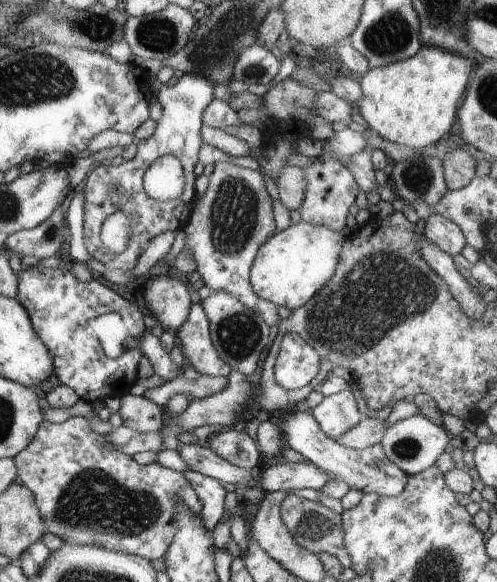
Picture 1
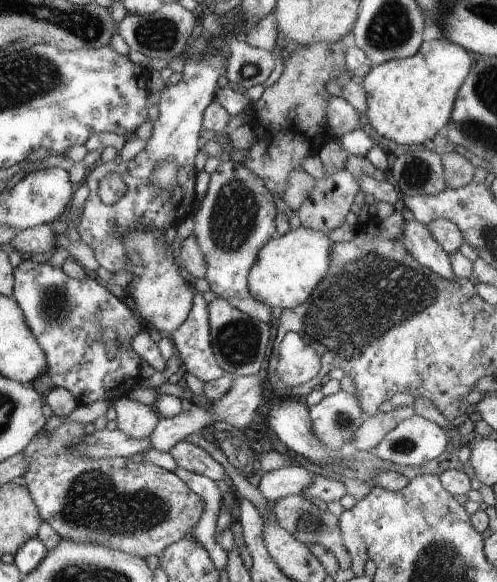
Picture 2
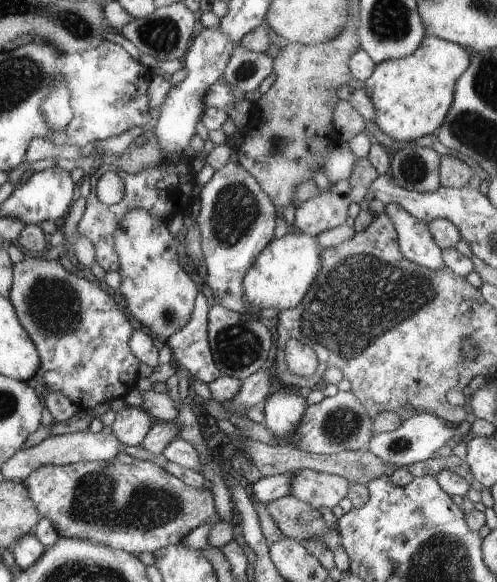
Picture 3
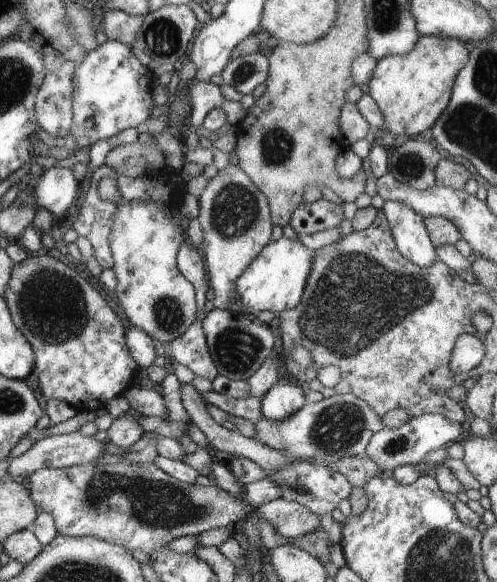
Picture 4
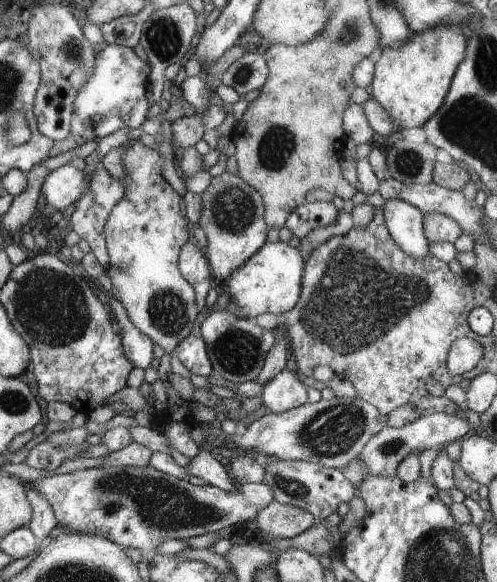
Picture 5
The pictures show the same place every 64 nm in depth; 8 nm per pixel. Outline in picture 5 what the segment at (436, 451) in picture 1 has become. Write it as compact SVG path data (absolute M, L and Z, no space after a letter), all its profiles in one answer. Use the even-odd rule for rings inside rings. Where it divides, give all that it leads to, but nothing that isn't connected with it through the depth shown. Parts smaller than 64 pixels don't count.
M437 413L419 417L414 423L404 427L386 426L379 434L376 434L363 449L358 459L373 475L380 477L395 477L396 468L408 456L419 456L426 450L444 448L450 443L464 439L472 432L471 425L462 413L448 415Z

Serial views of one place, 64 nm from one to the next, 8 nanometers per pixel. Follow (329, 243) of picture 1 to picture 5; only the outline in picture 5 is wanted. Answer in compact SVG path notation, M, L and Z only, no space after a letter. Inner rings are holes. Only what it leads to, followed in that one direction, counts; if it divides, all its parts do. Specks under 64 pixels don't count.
M281 241L275 244L267 242L242 267L232 272L226 285L229 288L228 295L242 310L241 317L256 319L256 316L264 313L281 317L295 308L301 296L307 258L302 249L291 248Z

